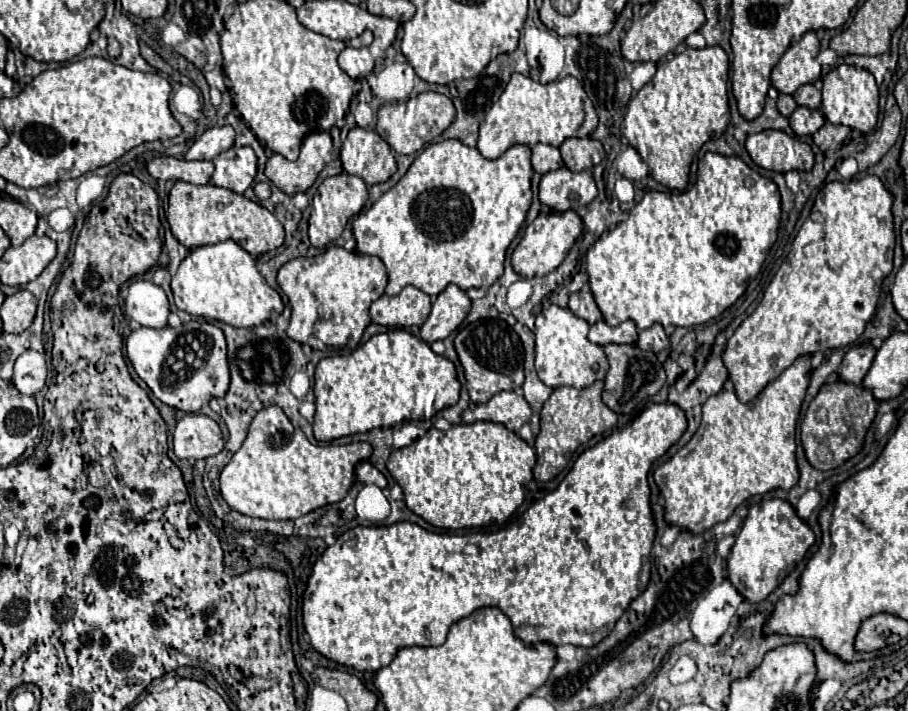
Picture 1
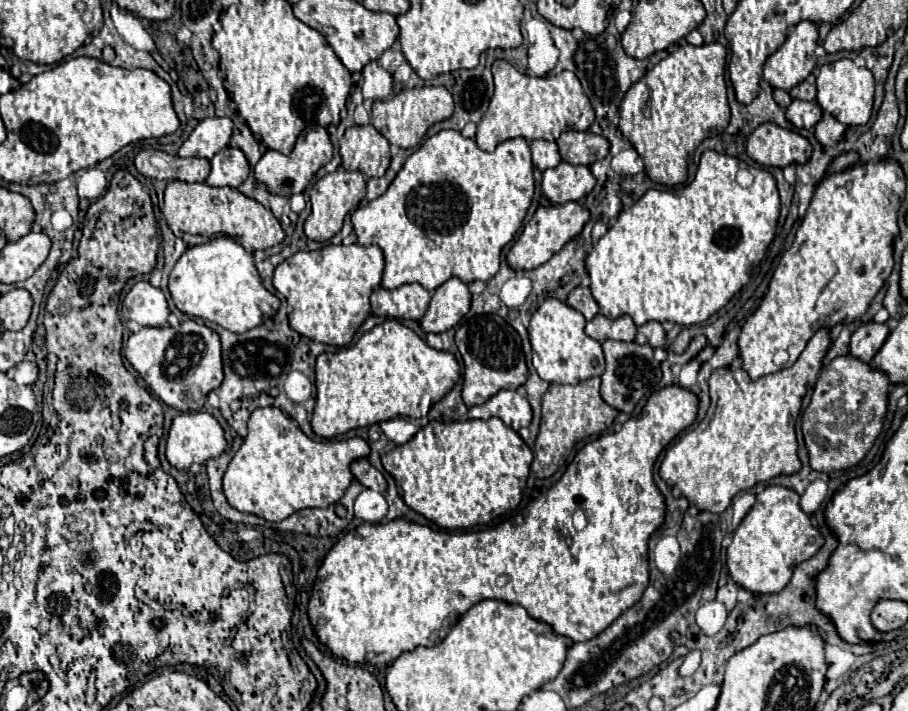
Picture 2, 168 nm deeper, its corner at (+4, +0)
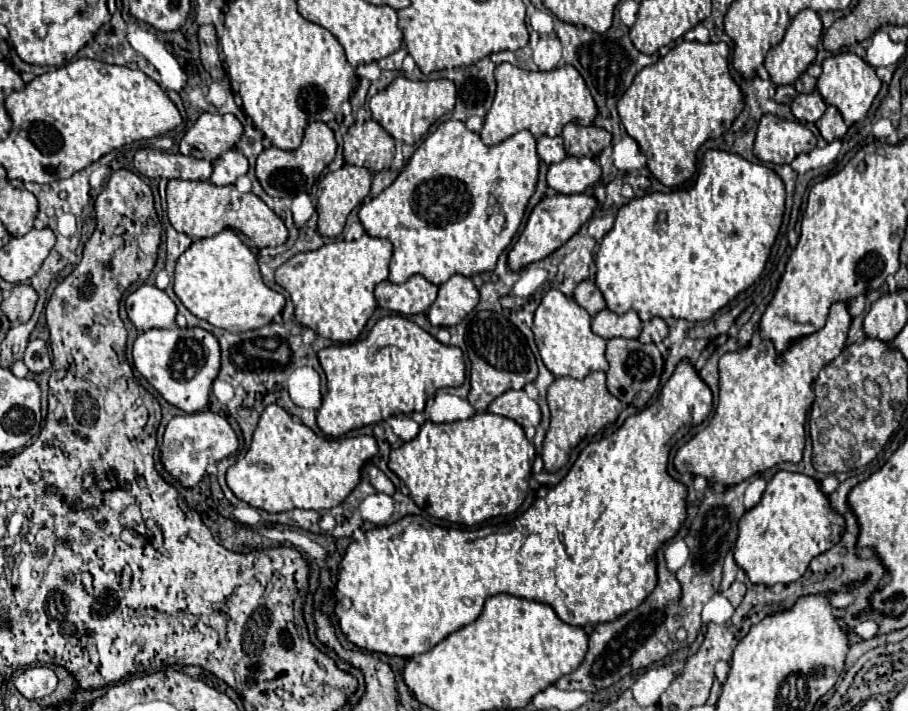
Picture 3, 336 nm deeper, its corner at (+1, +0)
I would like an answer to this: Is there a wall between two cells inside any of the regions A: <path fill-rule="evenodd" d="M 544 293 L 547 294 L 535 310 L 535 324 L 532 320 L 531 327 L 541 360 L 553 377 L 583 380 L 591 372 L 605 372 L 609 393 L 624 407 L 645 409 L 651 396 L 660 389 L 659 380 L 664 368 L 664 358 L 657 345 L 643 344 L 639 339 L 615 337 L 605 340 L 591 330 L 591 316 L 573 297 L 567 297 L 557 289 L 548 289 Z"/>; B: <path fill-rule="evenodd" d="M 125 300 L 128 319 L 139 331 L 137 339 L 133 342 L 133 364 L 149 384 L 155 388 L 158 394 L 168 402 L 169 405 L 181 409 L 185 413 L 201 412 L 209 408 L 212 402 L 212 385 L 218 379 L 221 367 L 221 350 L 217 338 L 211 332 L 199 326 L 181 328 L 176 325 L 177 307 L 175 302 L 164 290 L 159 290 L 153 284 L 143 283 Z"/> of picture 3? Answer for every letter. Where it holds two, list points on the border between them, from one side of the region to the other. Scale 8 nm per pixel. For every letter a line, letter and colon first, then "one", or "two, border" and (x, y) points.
A: two, border (608, 340), (604, 352), (608, 363), (606, 373)
B: two, border (175, 325), (163, 328), (153, 327), (139, 332)

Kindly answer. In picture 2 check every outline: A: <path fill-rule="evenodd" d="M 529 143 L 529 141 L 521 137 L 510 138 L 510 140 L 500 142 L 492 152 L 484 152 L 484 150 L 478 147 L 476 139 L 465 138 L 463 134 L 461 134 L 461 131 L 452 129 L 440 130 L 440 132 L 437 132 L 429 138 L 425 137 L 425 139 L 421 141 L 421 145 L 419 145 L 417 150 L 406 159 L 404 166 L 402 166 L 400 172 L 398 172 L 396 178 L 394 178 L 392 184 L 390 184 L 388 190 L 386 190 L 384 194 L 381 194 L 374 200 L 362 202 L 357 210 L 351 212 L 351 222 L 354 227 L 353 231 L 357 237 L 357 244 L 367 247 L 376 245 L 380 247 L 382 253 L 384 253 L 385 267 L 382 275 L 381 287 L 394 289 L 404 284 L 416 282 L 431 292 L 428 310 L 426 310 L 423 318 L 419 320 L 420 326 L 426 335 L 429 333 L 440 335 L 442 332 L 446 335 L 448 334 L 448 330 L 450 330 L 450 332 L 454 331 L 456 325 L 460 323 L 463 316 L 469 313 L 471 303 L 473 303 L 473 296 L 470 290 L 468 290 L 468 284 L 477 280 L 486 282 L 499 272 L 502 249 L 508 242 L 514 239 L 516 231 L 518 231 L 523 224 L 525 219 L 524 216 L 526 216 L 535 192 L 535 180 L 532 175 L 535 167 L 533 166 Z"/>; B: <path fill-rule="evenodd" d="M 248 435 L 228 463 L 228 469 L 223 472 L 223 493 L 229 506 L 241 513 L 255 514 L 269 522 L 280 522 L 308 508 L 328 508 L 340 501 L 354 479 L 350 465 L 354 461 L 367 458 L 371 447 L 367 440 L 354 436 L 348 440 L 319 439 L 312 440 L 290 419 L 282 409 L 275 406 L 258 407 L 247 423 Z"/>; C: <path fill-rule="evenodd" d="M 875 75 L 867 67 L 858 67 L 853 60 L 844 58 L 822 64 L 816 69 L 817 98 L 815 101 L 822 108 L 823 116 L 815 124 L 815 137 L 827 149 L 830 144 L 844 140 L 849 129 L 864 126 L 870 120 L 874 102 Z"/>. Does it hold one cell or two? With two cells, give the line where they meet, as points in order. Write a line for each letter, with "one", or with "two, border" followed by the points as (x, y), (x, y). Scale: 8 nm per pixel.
A: two, border (467, 285), (461, 279), (452, 276), (441, 283), (432, 293)
B: one
C: two, border (823, 113), (830, 113), (849, 128)

